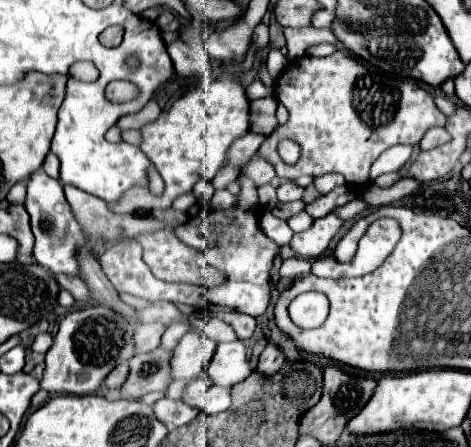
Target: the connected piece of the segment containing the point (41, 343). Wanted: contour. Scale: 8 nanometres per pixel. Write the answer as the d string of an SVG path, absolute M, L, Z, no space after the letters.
M42 332L42 334L38 334L36 338L34 338L34 344L32 344L32 350L34 352L48 352L48 348L50 348L50 342L52 342L52 336L48 334L48 332Z

